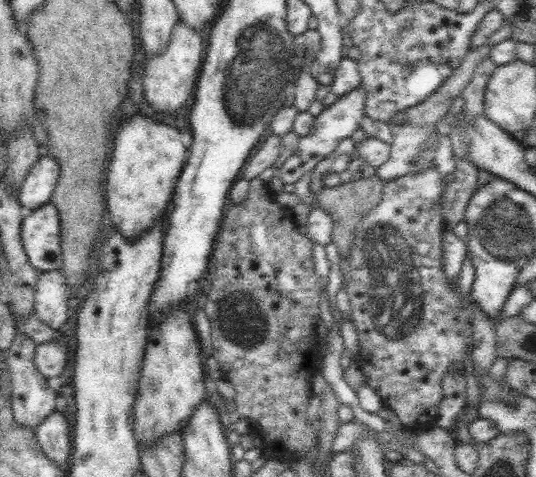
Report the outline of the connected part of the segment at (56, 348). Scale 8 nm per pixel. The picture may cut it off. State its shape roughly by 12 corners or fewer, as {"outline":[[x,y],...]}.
{"outline":[[67,340],[37,344],[33,362],[46,377],[62,376]]}

